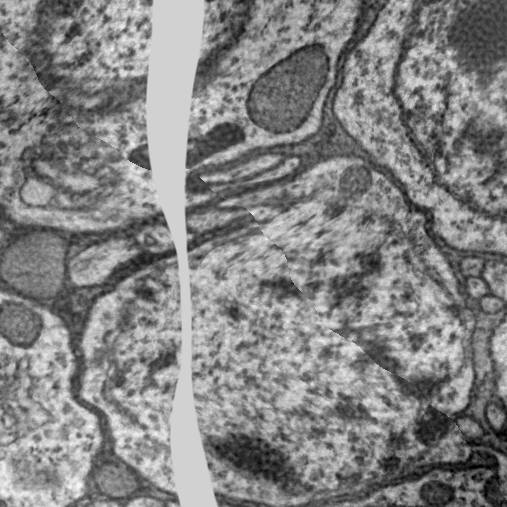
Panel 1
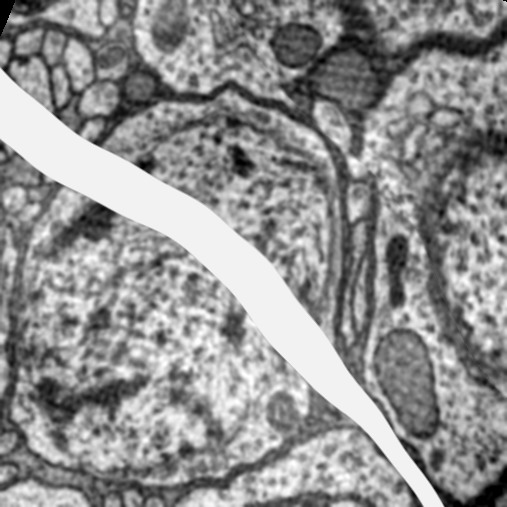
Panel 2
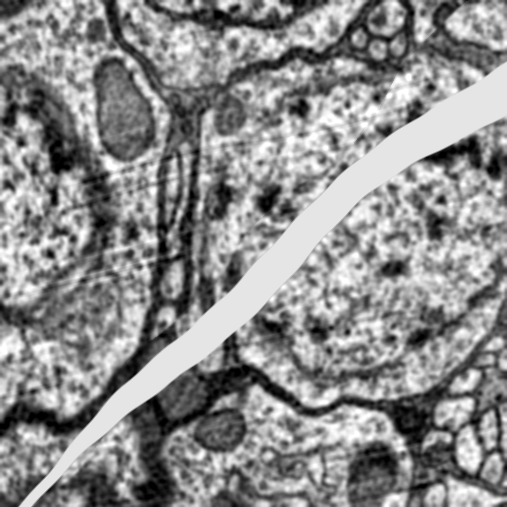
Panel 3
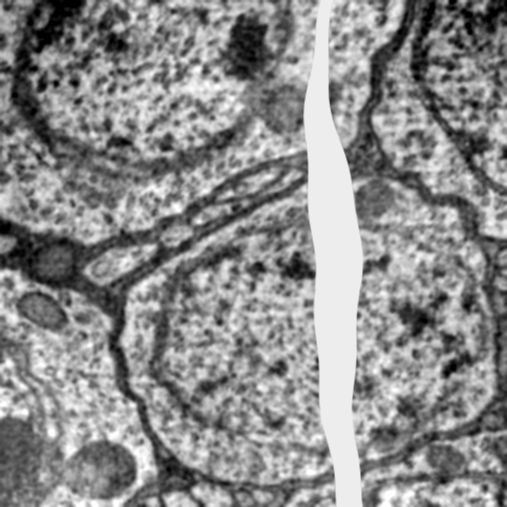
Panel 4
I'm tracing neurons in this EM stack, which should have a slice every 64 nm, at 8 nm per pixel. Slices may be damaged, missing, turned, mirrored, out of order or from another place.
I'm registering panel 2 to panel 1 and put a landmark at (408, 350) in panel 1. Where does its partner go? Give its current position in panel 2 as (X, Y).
(99, 418)

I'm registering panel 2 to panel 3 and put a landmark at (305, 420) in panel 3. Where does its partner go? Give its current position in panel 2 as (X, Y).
(238, 80)

